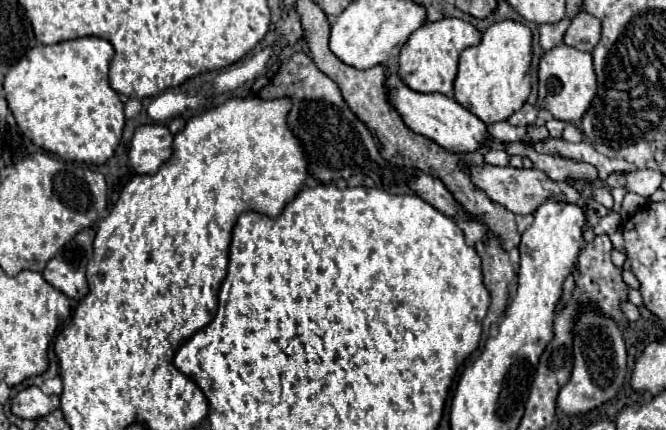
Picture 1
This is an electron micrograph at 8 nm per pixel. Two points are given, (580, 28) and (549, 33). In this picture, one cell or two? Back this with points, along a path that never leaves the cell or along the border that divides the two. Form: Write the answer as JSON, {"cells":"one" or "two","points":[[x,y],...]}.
{"cells":"two","points":[[563,43],[564,34],[566,33],[566,30],[570,27],[571,19]]}

